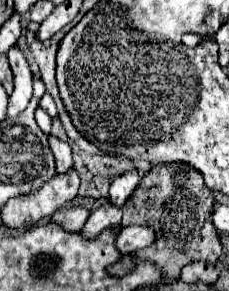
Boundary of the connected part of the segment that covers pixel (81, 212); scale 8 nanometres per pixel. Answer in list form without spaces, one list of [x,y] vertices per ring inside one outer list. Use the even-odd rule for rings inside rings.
[[[77,205],[77,207],[71,207],[71,209],[61,209],[61,211],[57,211],[57,213],[53,215],[53,219],[55,219],[57,223],[61,223],[63,227],[71,229],[71,231],[79,231],[79,229],[83,229],[83,225],[87,223],[89,213],[91,213],[91,211],[89,211],[87,207]]]

